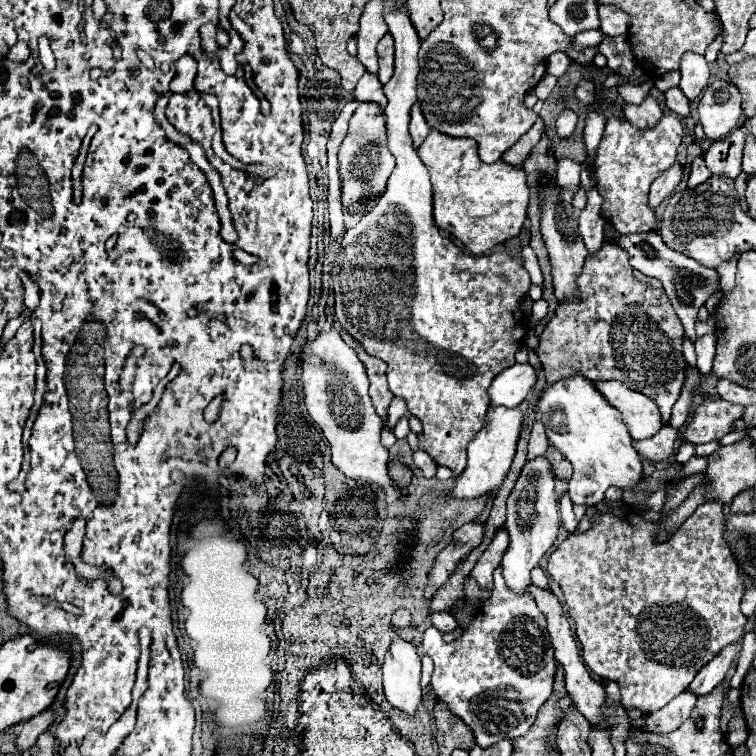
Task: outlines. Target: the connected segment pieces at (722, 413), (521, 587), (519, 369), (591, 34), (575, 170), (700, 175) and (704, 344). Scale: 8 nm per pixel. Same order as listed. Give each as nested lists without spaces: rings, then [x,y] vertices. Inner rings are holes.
[[[723,400],[703,402],[695,408],[691,422],[683,428],[683,440],[693,444],[705,444],[715,438],[723,438],[729,432],[731,422],[741,418],[743,412],[745,408],[727,404]]]
[[[537,456],[535,460],[527,460],[517,484],[507,500],[507,522],[505,528],[509,532],[509,548],[503,554],[503,568],[507,586],[515,592],[527,592],[527,584],[531,582],[529,572],[539,564],[539,558],[553,546],[557,538],[557,530],[561,526],[559,504],[555,496],[555,476],[551,472],[551,462],[547,456]]]
[[[513,364],[511,368],[505,368],[489,386],[491,406],[519,406],[533,384],[535,368],[531,364]]]
[[[589,30],[589,32],[583,32],[583,34],[577,34],[571,42],[571,48],[575,50],[585,50],[585,48],[595,48],[599,46],[599,42],[603,40],[603,32],[599,30]]]
[[[559,160],[557,162],[557,186],[565,188],[573,196],[579,192],[579,170],[581,164],[575,164],[571,160]]]
[[[697,156],[697,158],[693,160],[693,166],[691,166],[691,174],[689,174],[687,186],[689,186],[689,188],[695,188],[695,186],[707,182],[709,178],[711,178],[711,172],[709,172],[709,168],[705,166],[705,160],[703,160],[701,156]]]
[[[713,334],[701,336],[695,340],[695,351],[697,354],[696,366],[703,375],[712,371],[713,360],[716,354],[717,337]]]

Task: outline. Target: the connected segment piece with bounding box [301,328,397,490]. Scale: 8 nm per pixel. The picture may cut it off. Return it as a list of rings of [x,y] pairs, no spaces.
[[[331,328],[329,332],[321,332],[301,350],[305,406],[331,446],[333,464],[353,480],[377,484],[383,490],[397,488],[397,482],[391,478],[387,466],[389,450],[381,444],[383,420],[371,404],[365,366],[357,358],[355,350],[347,346],[347,342],[339,336],[335,328]]]

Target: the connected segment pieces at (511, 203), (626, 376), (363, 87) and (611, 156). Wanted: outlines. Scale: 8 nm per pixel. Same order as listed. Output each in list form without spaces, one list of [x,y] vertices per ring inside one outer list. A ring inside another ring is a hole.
[[[435,130],[427,134],[417,154],[431,174],[433,220],[441,230],[453,234],[473,254],[485,254],[495,244],[515,238],[521,232],[529,202],[523,168],[507,162],[485,164],[479,160],[475,140],[453,138]]]
[[[605,242],[597,252],[587,256],[583,272],[579,276],[579,294],[583,296],[581,304],[575,304],[575,308],[559,308],[541,332],[537,356],[545,368],[547,382],[567,378],[575,372],[581,372],[593,382],[617,380],[627,388],[655,400],[661,410],[663,424],[669,424],[671,408],[679,398],[687,362],[681,352],[683,326],[675,316],[665,290],[657,290],[635,280],[627,252],[623,252],[623,248],[617,248],[615,242]]]
[[[365,72],[361,76],[361,80],[357,82],[353,94],[355,94],[355,98],[359,102],[377,102],[383,108],[383,100],[385,100],[385,96],[383,96],[383,84],[379,82],[377,74]]]
[[[665,110],[661,122],[651,130],[639,130],[625,120],[611,118],[605,124],[605,134],[599,142],[595,156],[597,190],[603,196],[601,214],[615,226],[619,234],[649,232],[655,226],[655,214],[647,204],[649,186],[671,164],[675,164],[675,152],[681,144],[683,128],[677,114]]]

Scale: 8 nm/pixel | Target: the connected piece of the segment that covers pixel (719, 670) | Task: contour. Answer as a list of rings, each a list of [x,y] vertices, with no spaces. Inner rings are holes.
[[[739,642],[729,644],[727,648],[723,648],[723,652],[719,652],[719,656],[715,656],[715,660],[711,660],[711,664],[707,664],[691,682],[691,690],[697,694],[709,694],[717,684],[721,684],[735,660],[739,652]]]

